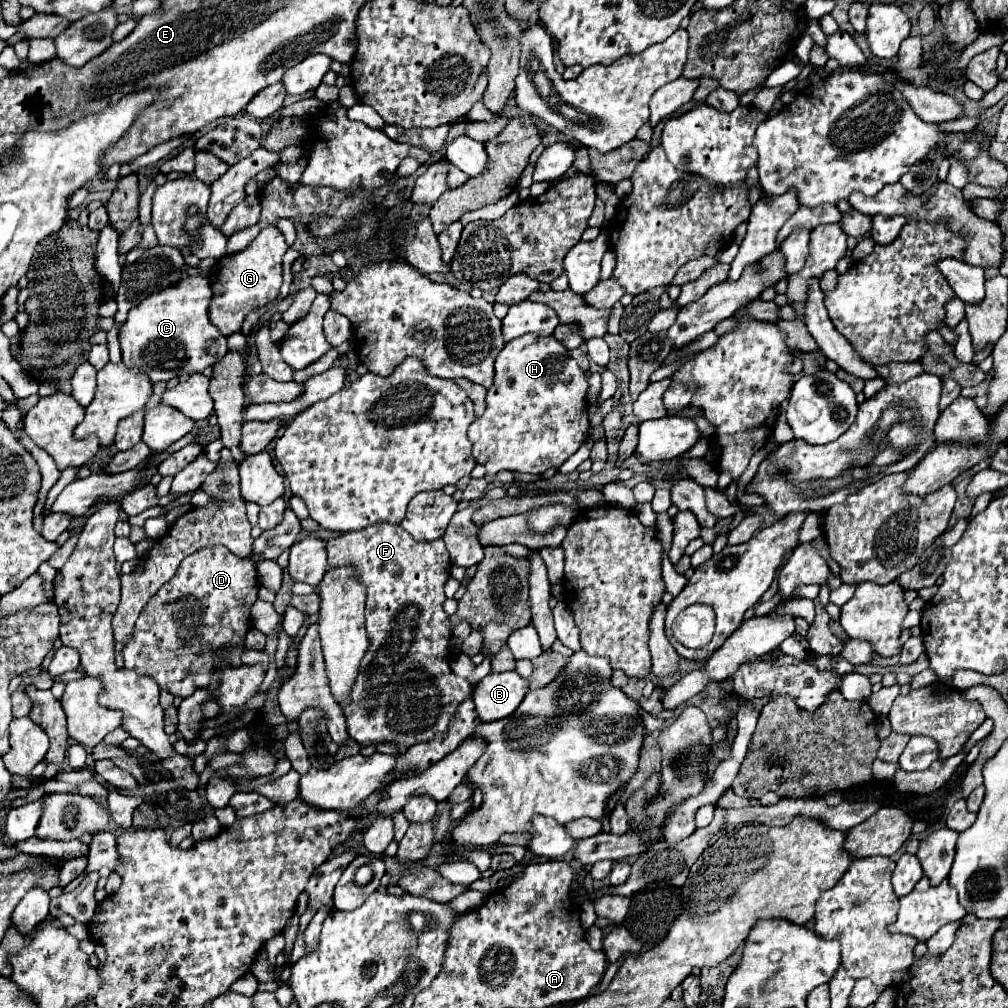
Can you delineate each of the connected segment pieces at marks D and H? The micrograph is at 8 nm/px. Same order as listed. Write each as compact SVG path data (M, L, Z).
M224 546L202 548L190 556L186 556L174 578L164 584L152 602L144 606L132 638L124 644L124 668L130 668L138 674L146 674L158 682L158 686L166 688L170 694L188 698L198 688L206 688L206 674L214 670L216 654L224 648L238 646L250 628L250 608L256 602L258 592L258 574L256 566L248 558L236 558L236 554L228 552Z
M524 334L514 338L496 356L494 384L486 394L486 412L468 428L476 464L486 468L486 476L496 476L500 470L544 474L548 468L560 468L562 462L580 448L584 434L586 440L590 436L588 402L584 402L584 396L588 396L588 378L554 336L536 338L536 334Z

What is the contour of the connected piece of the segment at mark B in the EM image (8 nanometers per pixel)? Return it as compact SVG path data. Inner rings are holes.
M490 672L474 686L472 702L482 722L494 722L510 716L528 692L528 682L516 672Z

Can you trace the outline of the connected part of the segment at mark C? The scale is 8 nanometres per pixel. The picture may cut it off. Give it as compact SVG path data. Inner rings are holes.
M190 276L184 278L180 284L170 286L166 290L160 290L152 294L152 298L142 300L138 306L134 306L128 312L128 320L120 326L120 348L122 348L122 360L128 366L136 366L138 370L144 370L152 382L168 382L172 378L188 378L194 372L202 372L208 366L214 366L216 360L224 358L228 354L226 338L212 326L208 318L208 306L212 302L212 288L208 278L204 276Z

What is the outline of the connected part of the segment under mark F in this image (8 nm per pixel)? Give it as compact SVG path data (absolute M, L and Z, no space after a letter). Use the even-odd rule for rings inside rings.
M376 524L358 532L344 532L328 538L326 554L328 570L350 566L356 580L360 580L368 592L366 630L370 646L362 658L360 674L352 688L352 704L344 712L350 738L362 746L390 742L410 748L416 742L428 742L436 734L444 734L460 704L472 694L472 684L464 678L458 678L450 670L452 628L442 604L446 600L444 584L450 578L452 562L444 540L438 538L434 542L416 542L400 526Z

